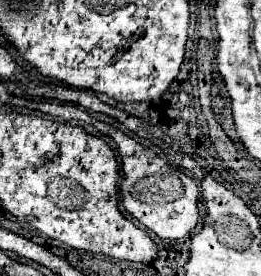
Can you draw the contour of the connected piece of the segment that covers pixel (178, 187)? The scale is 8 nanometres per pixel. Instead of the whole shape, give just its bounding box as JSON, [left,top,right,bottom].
[20,100,200,239]

